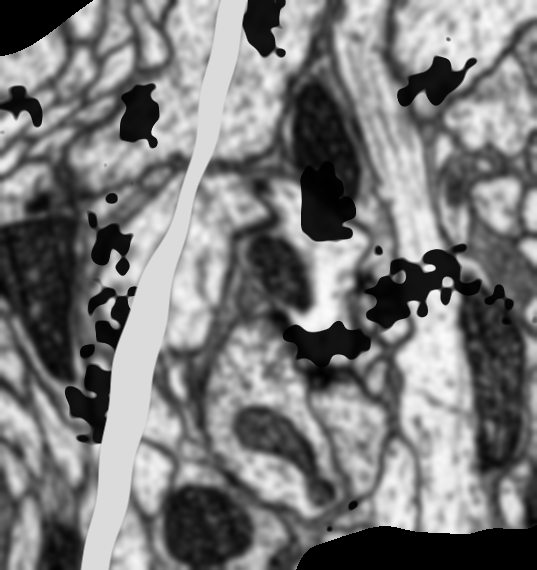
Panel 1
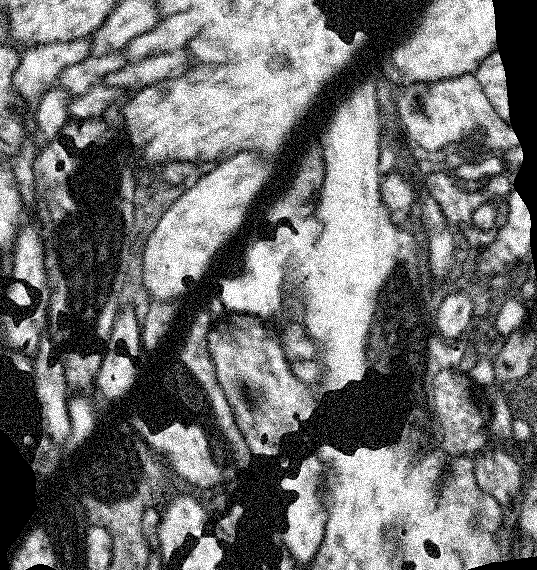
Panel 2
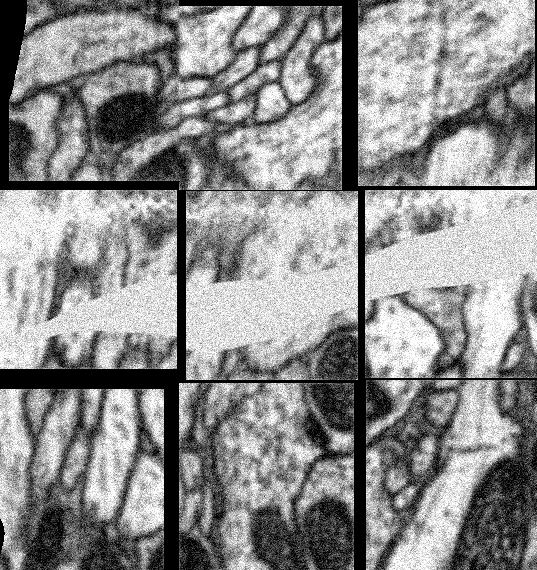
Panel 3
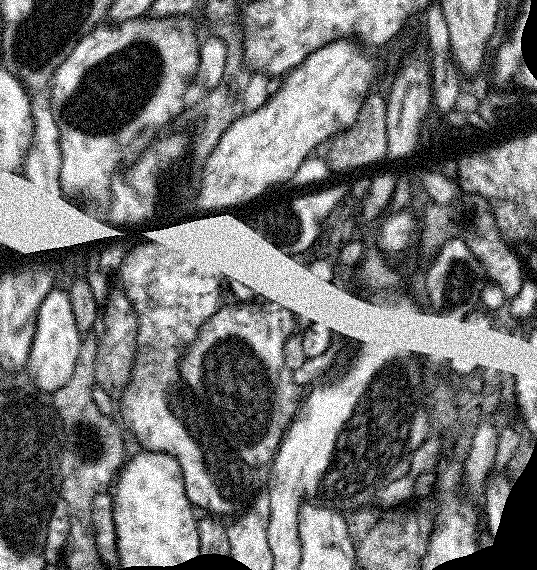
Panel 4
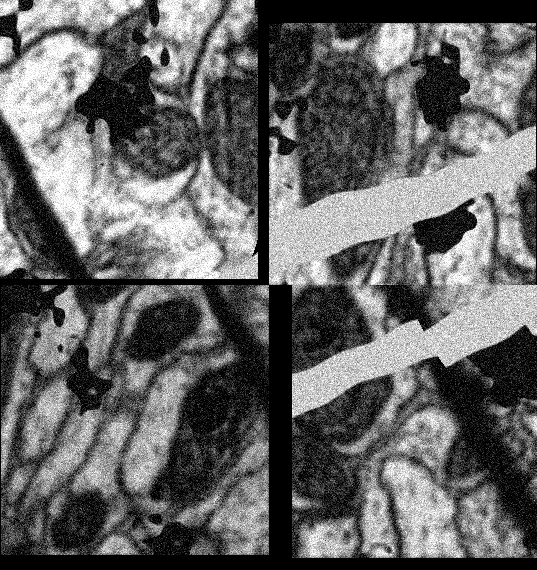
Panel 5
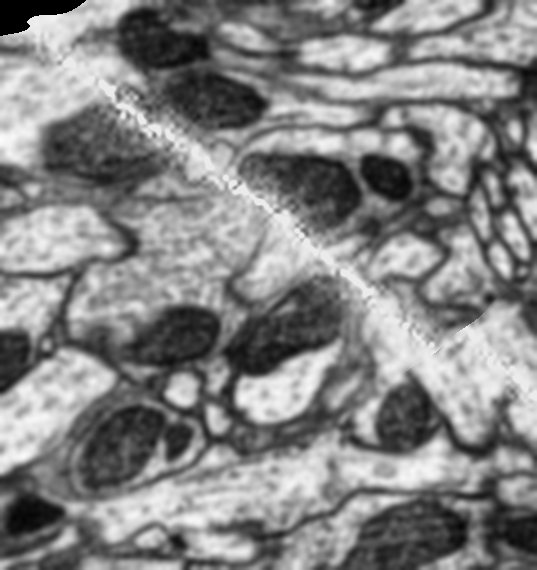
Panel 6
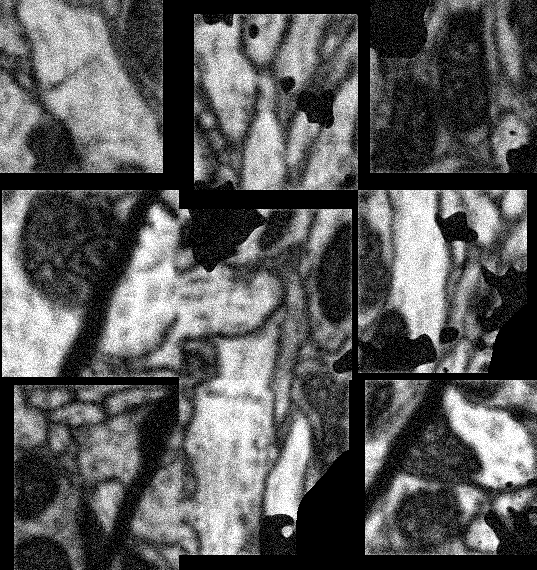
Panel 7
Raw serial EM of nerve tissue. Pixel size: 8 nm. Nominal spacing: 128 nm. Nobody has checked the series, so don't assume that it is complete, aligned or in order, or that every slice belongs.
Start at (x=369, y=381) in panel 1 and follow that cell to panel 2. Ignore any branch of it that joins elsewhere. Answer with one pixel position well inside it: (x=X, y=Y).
(x=308, y=372)

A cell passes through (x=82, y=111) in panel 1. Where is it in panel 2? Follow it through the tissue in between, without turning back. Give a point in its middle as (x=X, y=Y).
(x=138, y=77)

